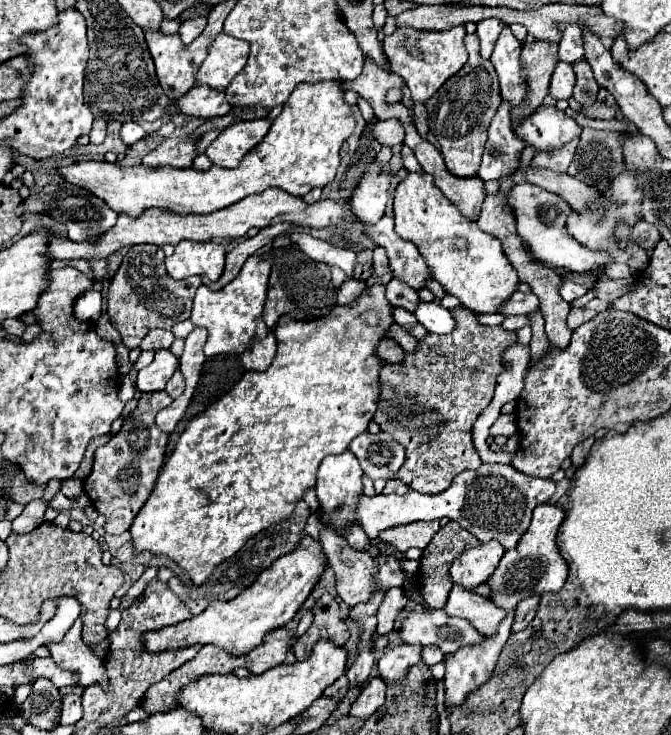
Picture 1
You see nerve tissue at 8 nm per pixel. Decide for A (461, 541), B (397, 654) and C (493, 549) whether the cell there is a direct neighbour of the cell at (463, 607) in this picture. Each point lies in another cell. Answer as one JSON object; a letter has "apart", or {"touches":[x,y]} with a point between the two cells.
{"A":{"touches":[447,596]},"B":"apart","C":{"touches":[462,586]}}

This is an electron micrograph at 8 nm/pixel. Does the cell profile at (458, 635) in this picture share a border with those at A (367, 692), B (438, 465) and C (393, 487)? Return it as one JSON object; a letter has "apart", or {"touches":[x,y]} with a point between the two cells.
{"A":"apart","B":"apart","C":"apart"}

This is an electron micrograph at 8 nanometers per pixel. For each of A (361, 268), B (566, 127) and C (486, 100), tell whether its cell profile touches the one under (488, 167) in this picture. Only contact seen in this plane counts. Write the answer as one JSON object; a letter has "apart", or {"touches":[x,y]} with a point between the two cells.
{"A":"apart","B":{"touches":[515,132]},"C":{"touches":[486,137]}}

